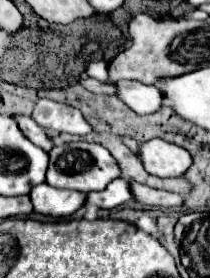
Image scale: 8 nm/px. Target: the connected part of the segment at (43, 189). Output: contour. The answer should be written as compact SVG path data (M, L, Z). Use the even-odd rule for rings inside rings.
M47 183L35 185L29 197L33 201L33 211L49 217L69 217L85 203L85 193L55 189Z

